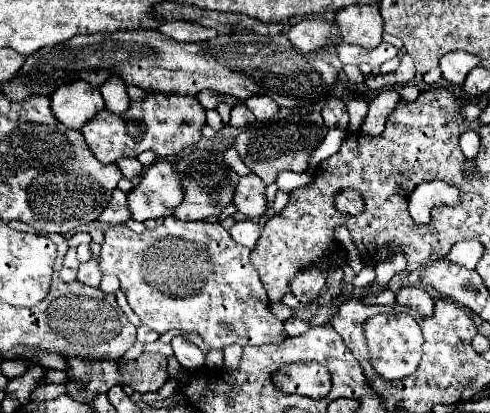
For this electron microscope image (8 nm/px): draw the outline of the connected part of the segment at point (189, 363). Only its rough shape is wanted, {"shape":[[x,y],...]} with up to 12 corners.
{"shape":[[174,337],[172,349],[188,371],[204,367],[204,353],[186,337]]}

